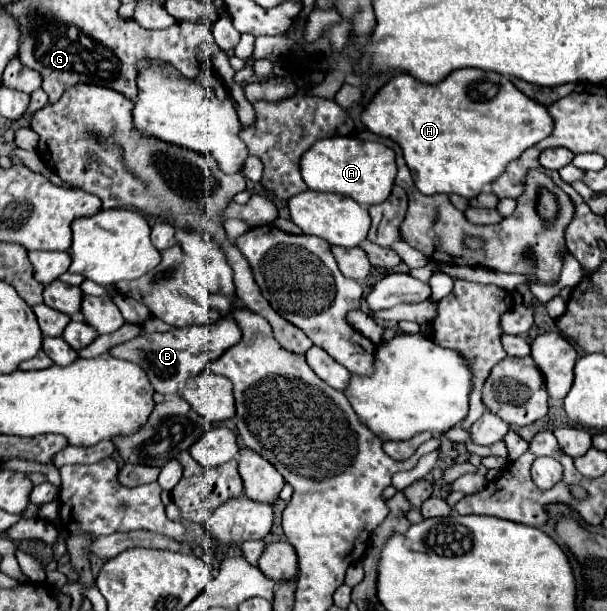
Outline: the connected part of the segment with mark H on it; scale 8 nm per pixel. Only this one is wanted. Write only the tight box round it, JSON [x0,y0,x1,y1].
[360,68,552,198]

